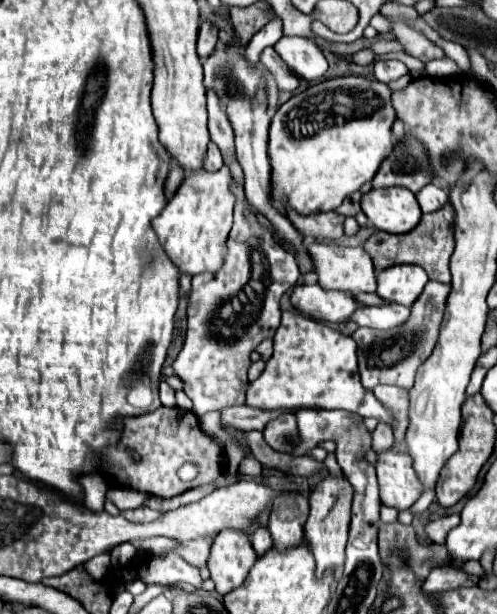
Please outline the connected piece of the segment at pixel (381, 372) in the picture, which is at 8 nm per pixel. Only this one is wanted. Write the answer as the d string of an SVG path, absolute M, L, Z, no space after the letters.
M429 281L419 295L419 299L411 307L411 315L407 323L395 329L379 331L369 327L359 327L351 337L357 343L357 357L359 357L359 371L365 389L373 389L379 383L397 385L403 389L411 389L417 367L431 355L431 349L437 343L439 327L445 313L445 303L451 293L451 285L443 285L437 281Z

